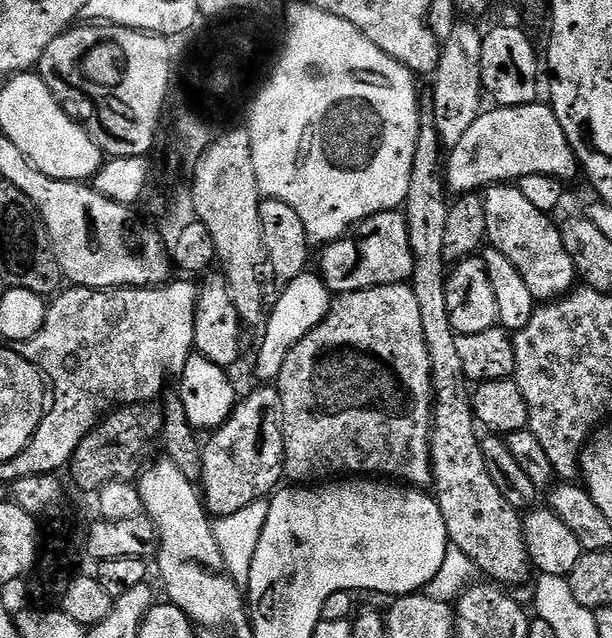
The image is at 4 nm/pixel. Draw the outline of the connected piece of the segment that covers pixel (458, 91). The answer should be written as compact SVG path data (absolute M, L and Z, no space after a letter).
M460 20L458 25L453 27L453 35L449 35L447 42L444 42L437 63L437 71L433 74L435 81L435 102L433 108L435 110L435 126L439 132L439 137L443 140L444 146L451 150L465 136L465 131L469 131L469 127L473 127L473 123L477 123L479 114L484 112L485 90L483 80L481 79L481 47L483 46L483 33L478 29L478 24L472 23L470 20Z

